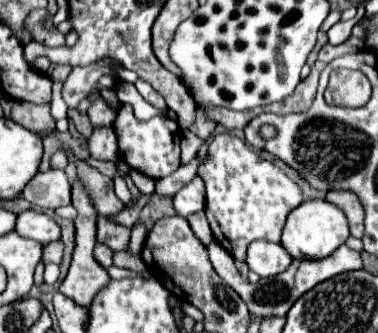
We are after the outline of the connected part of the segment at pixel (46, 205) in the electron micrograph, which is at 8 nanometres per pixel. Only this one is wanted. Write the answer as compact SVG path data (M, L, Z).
M58 169L36 173L36 177L32 177L32 181L24 187L22 197L42 209L58 209L62 205L68 205L70 185L66 173Z

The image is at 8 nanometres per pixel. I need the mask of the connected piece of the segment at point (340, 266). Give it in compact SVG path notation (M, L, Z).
M346 245L338 247L330 257L326 259L318 259L318 261L312 261L312 259L294 259L292 265L284 271L284 273L278 273L276 277L270 277L270 279L260 279L258 283L248 283L244 281L236 271L226 271L228 275L228 285L242 297L242 301L246 303L248 311L252 315L258 315L258 317L284 317L288 313L288 309L298 301L298 297L302 297L306 291L310 291L314 285L334 277L334 275L340 275L340 273L346 273L346 271L354 271L354 269L362 269L362 259L360 259L360 253L348 249Z

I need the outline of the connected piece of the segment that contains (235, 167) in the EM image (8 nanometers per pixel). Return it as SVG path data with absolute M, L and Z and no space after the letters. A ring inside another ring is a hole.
M232 133L214 135L208 143L206 159L198 167L198 175L206 183L206 217L214 239L234 259L244 261L246 247L252 241L264 239L278 243L286 215L302 203L300 187Z

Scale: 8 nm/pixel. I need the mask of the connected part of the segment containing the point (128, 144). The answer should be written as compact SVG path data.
M122 105L118 109L118 117L116 117L112 127L114 127L114 133L118 137L120 157L130 169L134 169L138 173L144 173L144 175L148 175L152 179L166 177L166 175L170 175L172 171L178 169L182 131L180 131L176 121L160 119L160 117L154 117L150 121L138 121L134 117L132 105Z

